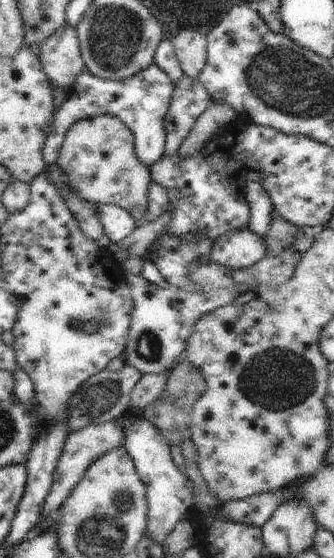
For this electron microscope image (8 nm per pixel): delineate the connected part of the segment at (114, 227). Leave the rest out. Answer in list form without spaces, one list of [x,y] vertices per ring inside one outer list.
[[[113,204],[97,205],[96,216],[103,228],[103,233],[111,245],[121,243],[136,230],[136,221],[131,214]]]

